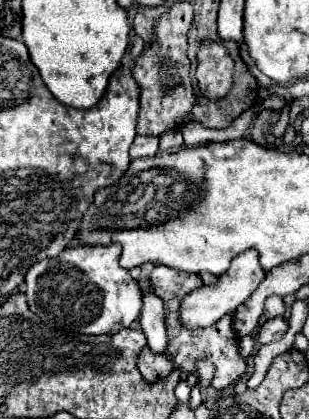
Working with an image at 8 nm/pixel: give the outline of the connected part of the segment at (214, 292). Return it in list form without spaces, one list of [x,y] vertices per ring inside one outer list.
[[[248,249],[244,253],[240,253],[230,269],[218,277],[218,281],[214,285],[204,285],[196,291],[192,291],[180,305],[180,321],[190,327],[190,329],[198,329],[198,327],[210,327],[214,325],[222,315],[226,313],[234,313],[238,305],[242,305],[256,289],[258,285],[266,279],[266,271],[260,269],[260,255],[254,249]]]

